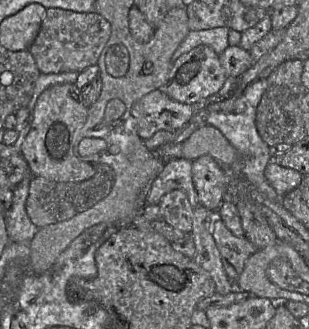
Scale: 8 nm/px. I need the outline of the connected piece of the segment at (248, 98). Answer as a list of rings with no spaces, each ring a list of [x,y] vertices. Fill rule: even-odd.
[[[258,79],[243,90],[240,97],[235,102],[235,110],[231,113],[211,113],[207,123],[216,127],[226,137],[226,139],[236,148],[242,157],[239,166],[226,168],[235,171],[246,178],[255,188],[270,200],[280,200],[274,188],[265,178],[265,168],[273,157],[270,154],[270,146],[261,138],[256,128],[256,109],[267,88],[267,79]]]

